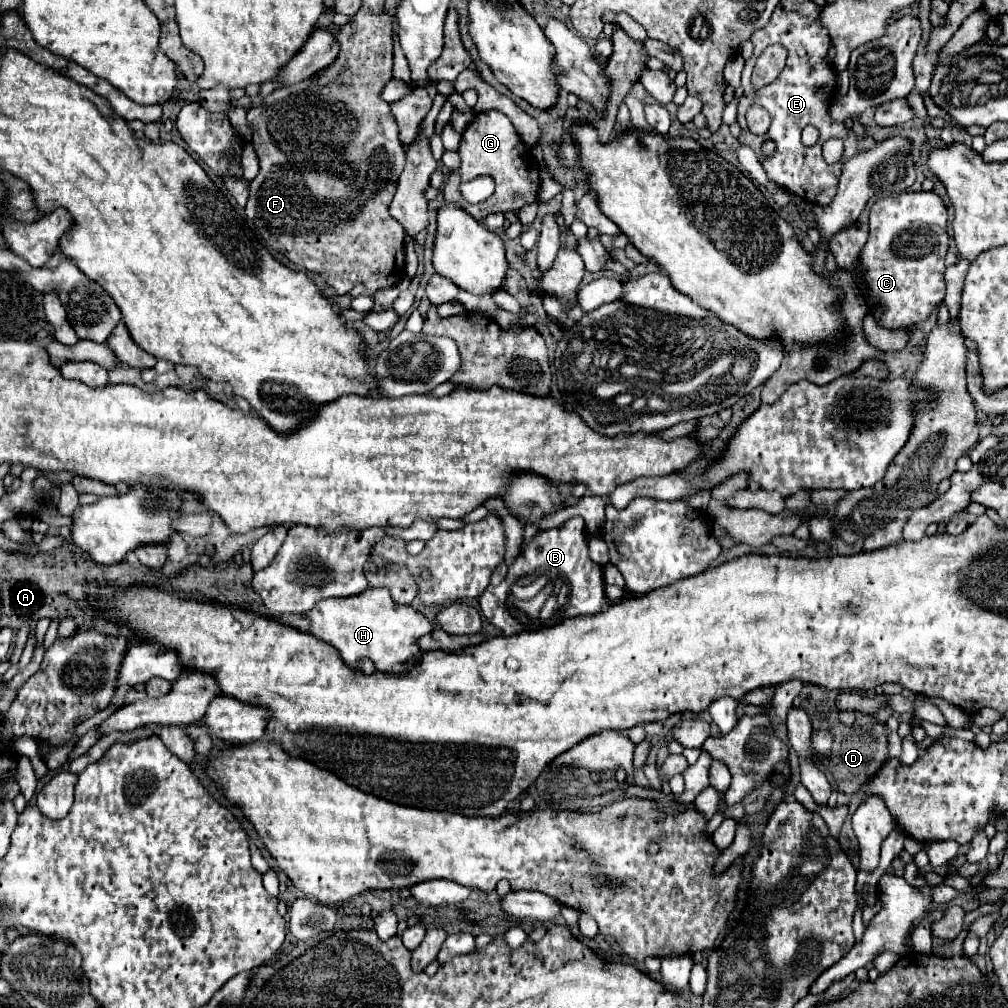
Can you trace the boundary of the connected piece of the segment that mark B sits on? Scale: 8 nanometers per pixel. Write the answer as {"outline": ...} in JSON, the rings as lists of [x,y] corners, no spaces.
{"outline":[[[580,516],[570,518],[558,528],[544,530],[536,534],[528,548],[516,558],[516,562],[508,568],[508,576],[502,584],[488,586],[478,598],[482,614],[500,628],[506,636],[514,636],[520,632],[528,632],[528,614],[516,614],[516,600],[532,600],[542,590],[542,586],[550,584],[552,580],[564,580],[564,592],[568,592],[568,602],[564,608],[564,618],[576,616],[592,616],[604,610],[606,592],[604,592],[604,570],[590,558],[588,552],[588,536],[584,528],[584,520]]]}

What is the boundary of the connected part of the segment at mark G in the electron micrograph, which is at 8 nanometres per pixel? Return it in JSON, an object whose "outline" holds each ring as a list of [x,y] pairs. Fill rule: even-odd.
{"outline":[[[488,110],[488,112],[476,114],[472,118],[472,122],[466,126],[466,130],[462,132],[458,154],[460,154],[460,166],[456,170],[448,172],[446,182],[444,182],[444,198],[448,202],[456,202],[458,206],[462,206],[476,220],[482,220],[484,216],[494,214],[494,212],[516,212],[524,204],[536,202],[538,184],[540,184],[538,182],[538,164],[532,160],[528,146],[522,142],[522,138],[514,130],[514,126],[506,114],[502,114],[498,110]],[[482,174],[488,174],[494,178],[496,190],[488,200],[484,200],[480,204],[470,204],[460,194],[460,184],[466,180],[472,180],[476,176],[482,176]]]}

